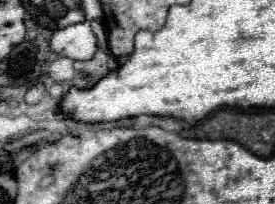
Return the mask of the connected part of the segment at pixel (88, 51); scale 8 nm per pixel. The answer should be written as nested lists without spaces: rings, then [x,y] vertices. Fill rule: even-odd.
[[[89,21],[57,29],[51,37],[51,51],[63,57],[69,57],[73,61],[91,59],[97,51],[97,41],[87,23]]]

